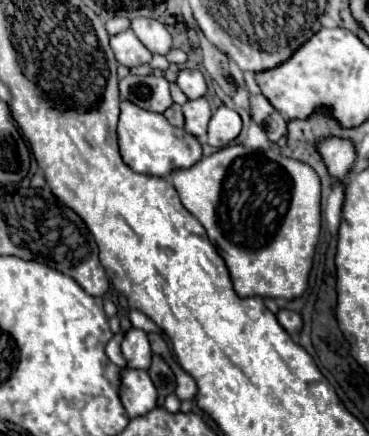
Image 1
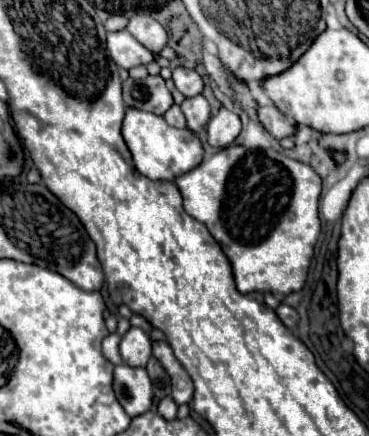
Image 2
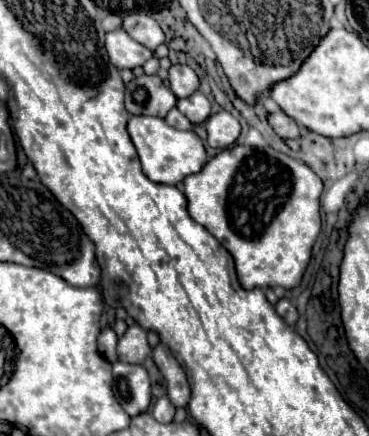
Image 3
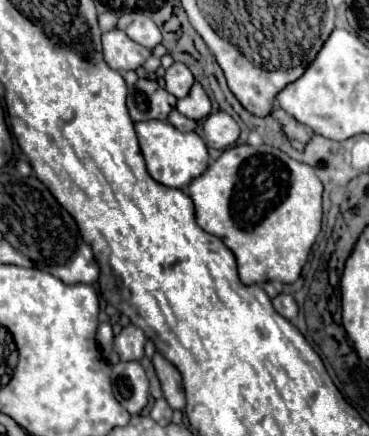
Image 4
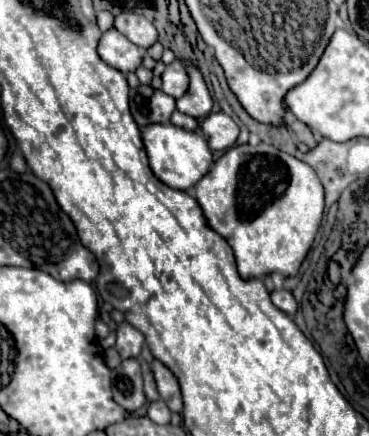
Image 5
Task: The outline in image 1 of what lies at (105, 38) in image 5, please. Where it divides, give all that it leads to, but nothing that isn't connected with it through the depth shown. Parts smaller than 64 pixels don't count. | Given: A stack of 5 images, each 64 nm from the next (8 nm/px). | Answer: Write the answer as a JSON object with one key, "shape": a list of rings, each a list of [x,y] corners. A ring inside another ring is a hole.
{"shape":[[[124,30],[120,34],[110,36],[110,46],[112,52],[118,60],[118,64],[122,66],[140,66],[140,64],[148,64],[152,60],[150,50],[136,38],[136,34],[132,30]]]}

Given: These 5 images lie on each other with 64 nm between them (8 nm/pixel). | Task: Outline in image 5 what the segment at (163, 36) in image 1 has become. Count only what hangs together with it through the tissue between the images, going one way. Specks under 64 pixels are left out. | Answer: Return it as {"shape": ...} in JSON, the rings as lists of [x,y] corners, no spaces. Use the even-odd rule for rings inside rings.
{"shape":[[[134,12],[118,14],[114,20],[114,28],[120,30],[130,42],[134,42],[136,46],[142,46],[142,48],[152,46],[158,38],[154,24],[148,22],[144,16],[138,16]]]}

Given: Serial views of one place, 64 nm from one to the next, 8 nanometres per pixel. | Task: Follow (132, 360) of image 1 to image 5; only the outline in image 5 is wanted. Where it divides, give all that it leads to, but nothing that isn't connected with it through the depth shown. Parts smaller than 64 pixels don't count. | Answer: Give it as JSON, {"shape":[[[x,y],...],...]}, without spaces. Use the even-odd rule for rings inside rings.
{"shape":[[[122,322],[116,330],[116,350],[120,352],[122,358],[136,358],[142,350],[144,336],[140,330],[132,328],[128,322]]]}

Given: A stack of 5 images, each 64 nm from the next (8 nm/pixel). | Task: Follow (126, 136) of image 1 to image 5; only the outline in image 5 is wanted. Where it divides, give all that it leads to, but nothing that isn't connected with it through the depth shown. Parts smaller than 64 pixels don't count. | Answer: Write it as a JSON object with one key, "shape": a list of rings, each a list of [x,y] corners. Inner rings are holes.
{"shape":[[[152,124],[152,128],[142,130],[142,140],[148,152],[148,160],[154,176],[162,180],[166,186],[176,190],[192,190],[196,186],[196,180],[208,174],[214,162],[212,150],[208,148],[208,142],[204,140],[204,136],[176,128],[174,124]]]}

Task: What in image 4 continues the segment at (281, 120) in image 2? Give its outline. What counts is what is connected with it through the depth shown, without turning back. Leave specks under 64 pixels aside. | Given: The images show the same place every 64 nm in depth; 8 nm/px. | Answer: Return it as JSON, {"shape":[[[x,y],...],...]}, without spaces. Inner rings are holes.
{"shape":[[[290,120],[286,126],[284,126],[284,132],[290,140],[300,140],[302,144],[308,144],[310,142],[310,132],[304,124],[296,122],[296,120]]]}

